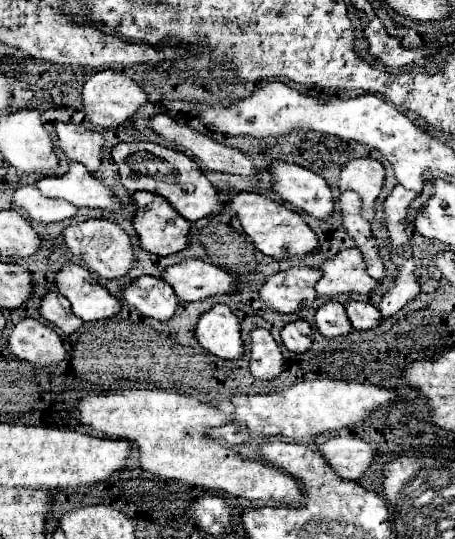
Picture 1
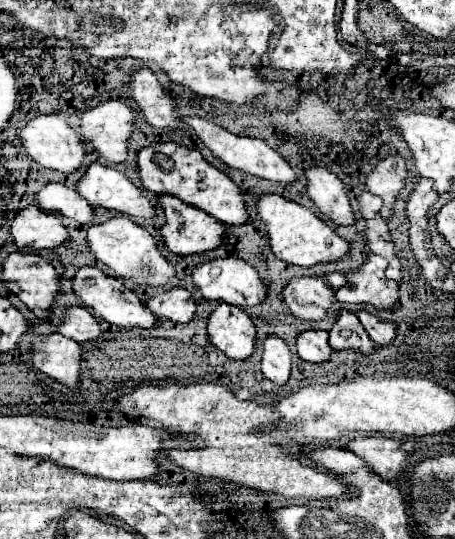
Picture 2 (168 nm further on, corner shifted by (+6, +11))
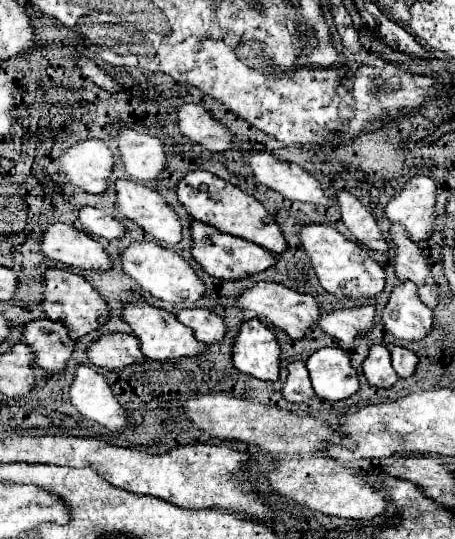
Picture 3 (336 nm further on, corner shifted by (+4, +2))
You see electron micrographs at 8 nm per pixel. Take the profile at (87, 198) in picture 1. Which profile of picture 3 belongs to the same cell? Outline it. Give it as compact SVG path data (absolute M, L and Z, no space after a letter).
M126 179L116 181L116 189L116 209L122 217L138 223L158 241L174 245L182 239L182 223L176 211L158 191Z

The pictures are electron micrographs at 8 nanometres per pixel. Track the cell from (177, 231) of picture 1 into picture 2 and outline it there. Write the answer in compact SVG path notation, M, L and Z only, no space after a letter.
M158 194L156 196L160 208L164 210L166 216L166 224L160 226L160 236L166 244L166 248L170 248L170 252L174 254L196 254L196 252L206 252L212 248L218 248L222 244L222 236L224 236L224 224L214 220L212 216L208 216L206 212L188 206L186 202L182 202L180 198L172 196L172 194Z

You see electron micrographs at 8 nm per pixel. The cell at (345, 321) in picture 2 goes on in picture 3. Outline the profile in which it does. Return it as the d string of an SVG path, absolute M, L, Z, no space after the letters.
M374 345L370 349L370 355L362 363L362 373L370 385L380 389L388 389L398 381L398 375L390 365L390 353L384 345Z

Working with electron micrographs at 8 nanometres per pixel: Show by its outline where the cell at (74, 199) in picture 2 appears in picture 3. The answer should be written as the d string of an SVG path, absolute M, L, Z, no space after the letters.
M82 207L80 209L80 223L92 237L102 237L102 239L120 239L126 233L126 225L106 211L94 209L94 207Z

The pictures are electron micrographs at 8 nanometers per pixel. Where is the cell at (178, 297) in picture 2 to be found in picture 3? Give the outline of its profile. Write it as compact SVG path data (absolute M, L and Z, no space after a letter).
M182 309L176 317L180 323L194 329L196 339L206 345L220 343L228 331L224 319L210 309Z

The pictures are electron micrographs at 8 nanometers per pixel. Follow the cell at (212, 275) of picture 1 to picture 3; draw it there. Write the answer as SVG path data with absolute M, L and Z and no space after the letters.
M258 283L256 287L252 287L252 289L244 291L244 295L240 295L236 299L236 305L242 307L244 311L252 311L262 321L268 321L274 327L286 331L292 339L306 337L316 327L316 321L320 317L320 303L314 297L292 291L292 289L278 285L278 283Z

